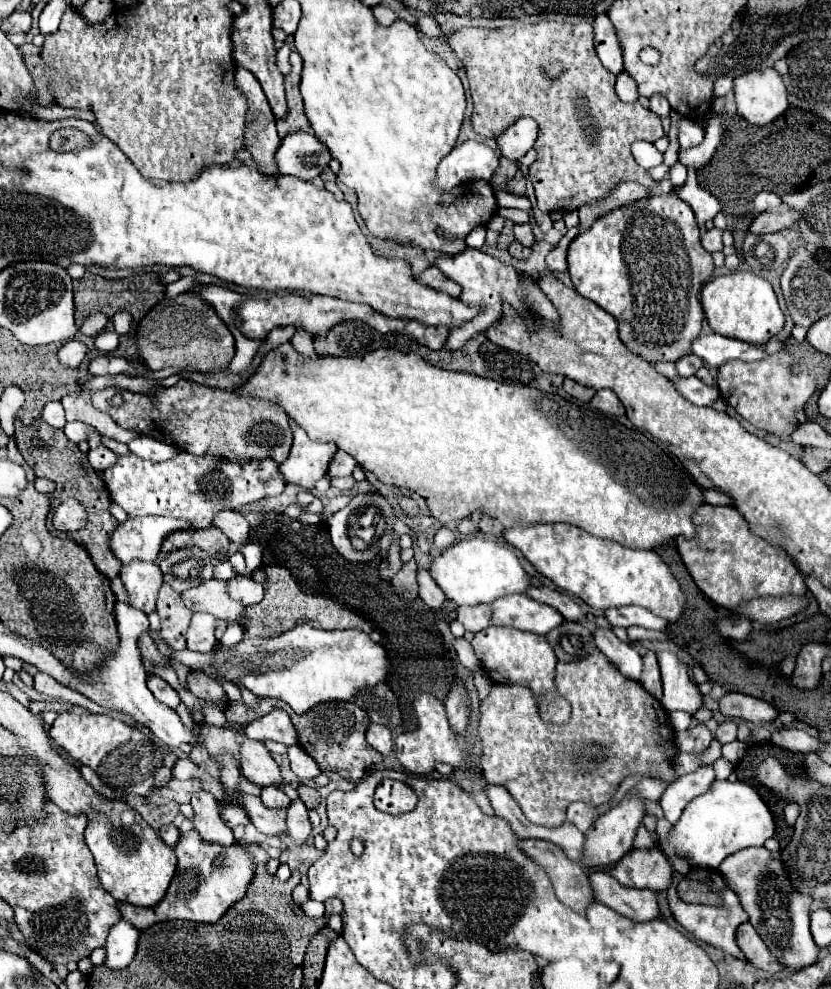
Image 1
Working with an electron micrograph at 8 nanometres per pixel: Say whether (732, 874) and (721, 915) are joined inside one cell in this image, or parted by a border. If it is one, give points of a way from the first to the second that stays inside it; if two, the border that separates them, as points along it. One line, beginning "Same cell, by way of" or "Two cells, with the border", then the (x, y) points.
Two cells, with the border (718, 870), (722, 875), (723, 881), (726, 883), (726, 888), (732, 889), (733, 893), (739, 898), (740, 904), (749, 916), (749, 922)

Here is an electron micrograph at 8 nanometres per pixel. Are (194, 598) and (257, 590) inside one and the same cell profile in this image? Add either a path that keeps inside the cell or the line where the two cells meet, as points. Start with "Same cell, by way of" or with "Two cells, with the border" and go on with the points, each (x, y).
Two cells, with the border (227, 581), (228, 592), (231, 594), (231, 597), (234, 597), (237, 601), (242, 601), (243, 605), (246, 606)

